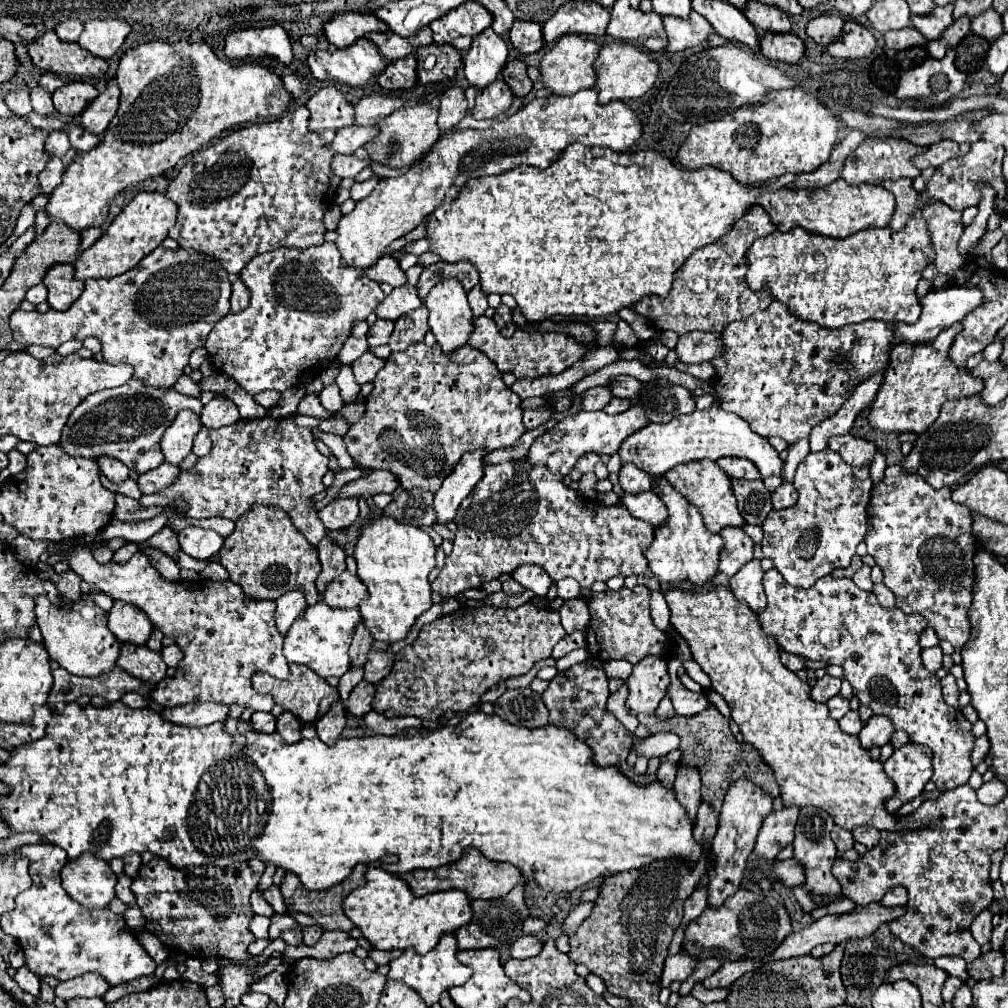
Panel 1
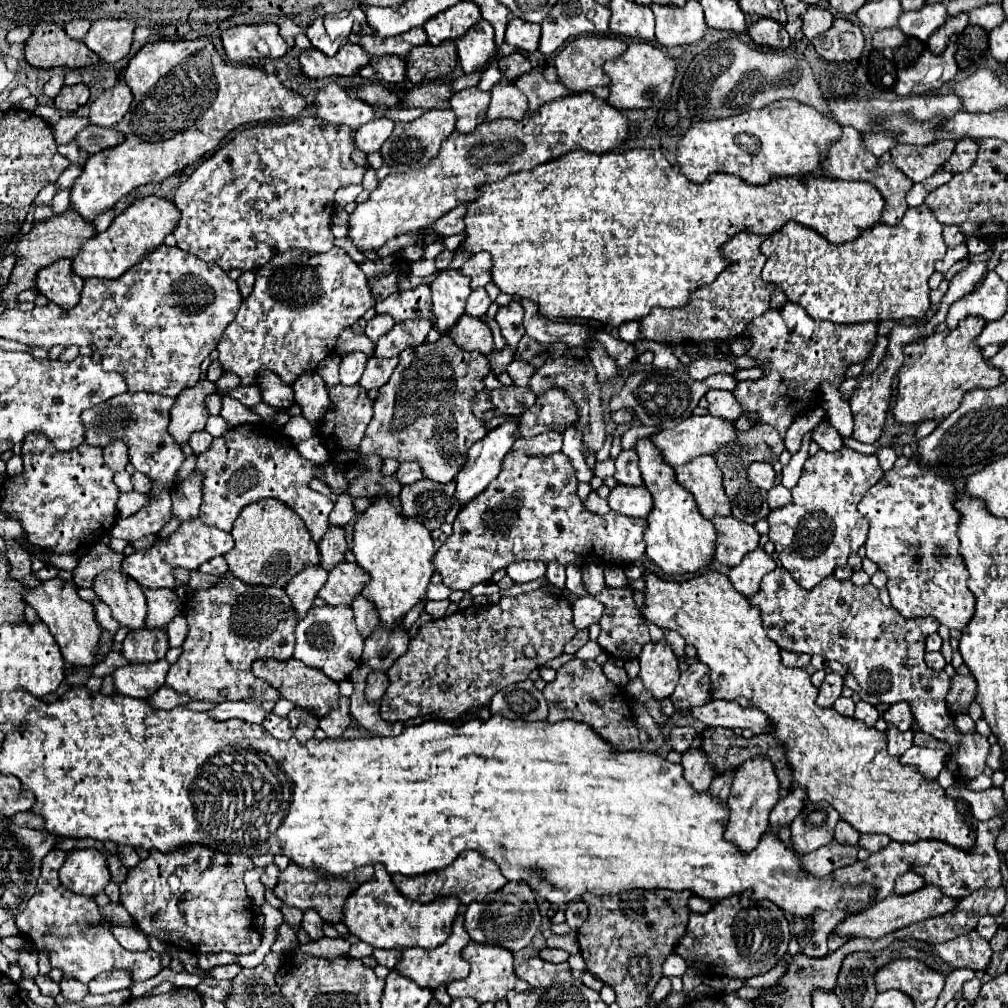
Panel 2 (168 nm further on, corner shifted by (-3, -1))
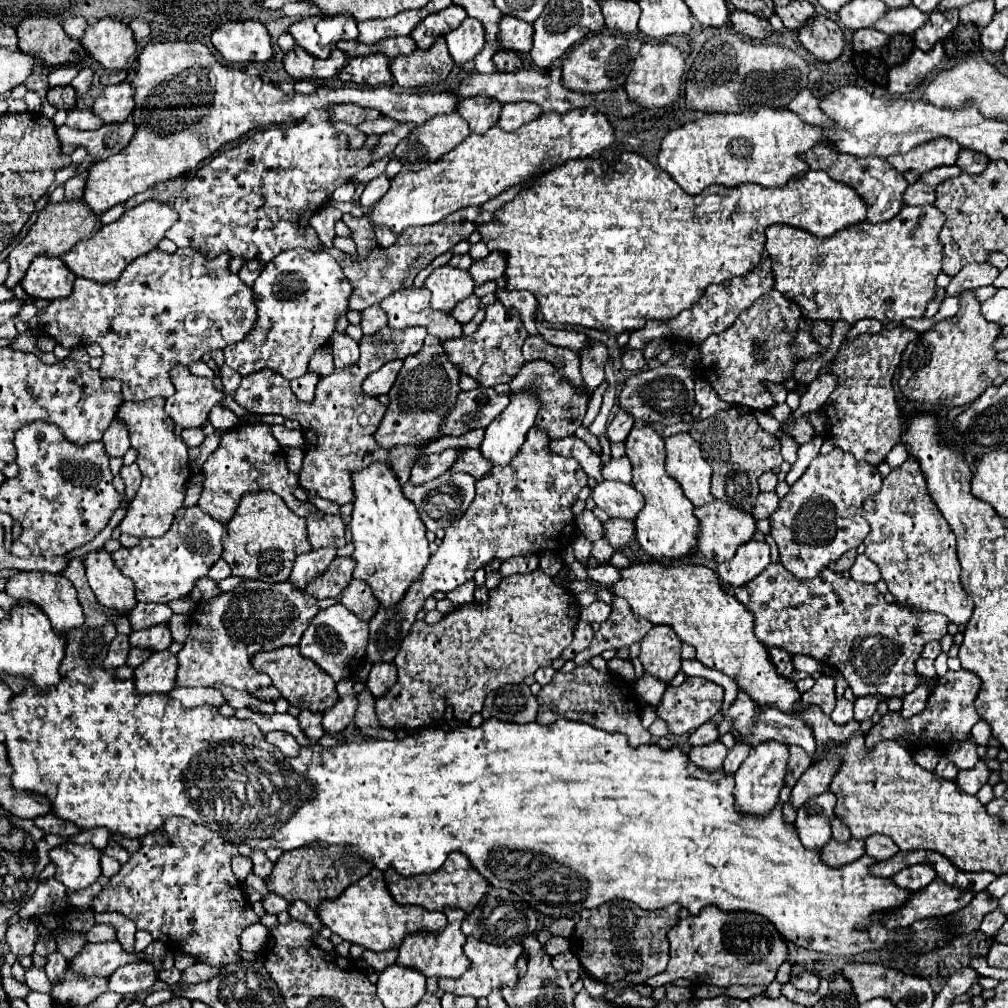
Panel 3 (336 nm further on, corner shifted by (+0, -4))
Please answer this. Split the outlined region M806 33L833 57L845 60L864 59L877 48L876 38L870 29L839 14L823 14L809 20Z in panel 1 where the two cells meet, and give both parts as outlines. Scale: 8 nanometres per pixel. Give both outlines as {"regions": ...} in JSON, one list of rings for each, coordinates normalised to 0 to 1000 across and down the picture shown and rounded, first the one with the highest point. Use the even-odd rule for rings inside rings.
{"regions":[[[[816,14],[802,21],[800,33],[809,43],[819,48],[834,39],[837,25],[838,19],[832,14]]],[[[838,19],[834,39],[819,47],[826,57],[838,60],[852,60],[862,57],[870,48],[867,34],[845,19]]]]}

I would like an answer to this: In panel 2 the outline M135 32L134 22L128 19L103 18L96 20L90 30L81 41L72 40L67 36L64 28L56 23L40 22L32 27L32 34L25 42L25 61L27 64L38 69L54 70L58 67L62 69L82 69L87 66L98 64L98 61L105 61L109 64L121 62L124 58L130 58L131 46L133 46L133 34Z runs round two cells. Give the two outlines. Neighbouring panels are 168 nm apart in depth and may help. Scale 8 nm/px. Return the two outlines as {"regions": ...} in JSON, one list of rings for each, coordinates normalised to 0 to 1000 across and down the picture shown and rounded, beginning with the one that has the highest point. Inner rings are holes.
{"regions":[[[[102,18],[95,20],[80,42],[108,63],[129,58],[132,46],[133,22],[127,19]]],[[[40,22],[25,42],[25,61],[38,68],[81,68],[100,61],[80,41],[71,40],[56,23]]]]}

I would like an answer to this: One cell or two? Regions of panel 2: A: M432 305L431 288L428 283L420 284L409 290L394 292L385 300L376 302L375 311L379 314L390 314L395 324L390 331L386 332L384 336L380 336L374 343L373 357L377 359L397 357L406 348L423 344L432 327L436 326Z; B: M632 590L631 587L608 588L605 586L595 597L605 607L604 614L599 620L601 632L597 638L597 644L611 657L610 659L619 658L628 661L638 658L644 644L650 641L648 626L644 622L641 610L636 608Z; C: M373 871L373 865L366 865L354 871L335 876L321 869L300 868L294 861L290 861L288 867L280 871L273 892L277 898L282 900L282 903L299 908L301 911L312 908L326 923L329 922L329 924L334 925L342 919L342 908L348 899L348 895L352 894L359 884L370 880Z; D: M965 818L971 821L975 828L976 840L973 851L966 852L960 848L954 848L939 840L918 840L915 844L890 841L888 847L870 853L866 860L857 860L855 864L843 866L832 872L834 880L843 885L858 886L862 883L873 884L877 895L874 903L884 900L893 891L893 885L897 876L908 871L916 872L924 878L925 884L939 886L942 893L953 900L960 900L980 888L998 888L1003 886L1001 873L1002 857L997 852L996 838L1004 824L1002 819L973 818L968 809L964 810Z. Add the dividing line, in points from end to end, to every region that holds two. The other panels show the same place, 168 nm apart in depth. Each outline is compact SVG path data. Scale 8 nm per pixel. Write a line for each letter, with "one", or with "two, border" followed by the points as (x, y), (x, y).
A: two, border (395, 323), (412, 318), (425, 318), (433, 325)
B: one
C: one
D: one

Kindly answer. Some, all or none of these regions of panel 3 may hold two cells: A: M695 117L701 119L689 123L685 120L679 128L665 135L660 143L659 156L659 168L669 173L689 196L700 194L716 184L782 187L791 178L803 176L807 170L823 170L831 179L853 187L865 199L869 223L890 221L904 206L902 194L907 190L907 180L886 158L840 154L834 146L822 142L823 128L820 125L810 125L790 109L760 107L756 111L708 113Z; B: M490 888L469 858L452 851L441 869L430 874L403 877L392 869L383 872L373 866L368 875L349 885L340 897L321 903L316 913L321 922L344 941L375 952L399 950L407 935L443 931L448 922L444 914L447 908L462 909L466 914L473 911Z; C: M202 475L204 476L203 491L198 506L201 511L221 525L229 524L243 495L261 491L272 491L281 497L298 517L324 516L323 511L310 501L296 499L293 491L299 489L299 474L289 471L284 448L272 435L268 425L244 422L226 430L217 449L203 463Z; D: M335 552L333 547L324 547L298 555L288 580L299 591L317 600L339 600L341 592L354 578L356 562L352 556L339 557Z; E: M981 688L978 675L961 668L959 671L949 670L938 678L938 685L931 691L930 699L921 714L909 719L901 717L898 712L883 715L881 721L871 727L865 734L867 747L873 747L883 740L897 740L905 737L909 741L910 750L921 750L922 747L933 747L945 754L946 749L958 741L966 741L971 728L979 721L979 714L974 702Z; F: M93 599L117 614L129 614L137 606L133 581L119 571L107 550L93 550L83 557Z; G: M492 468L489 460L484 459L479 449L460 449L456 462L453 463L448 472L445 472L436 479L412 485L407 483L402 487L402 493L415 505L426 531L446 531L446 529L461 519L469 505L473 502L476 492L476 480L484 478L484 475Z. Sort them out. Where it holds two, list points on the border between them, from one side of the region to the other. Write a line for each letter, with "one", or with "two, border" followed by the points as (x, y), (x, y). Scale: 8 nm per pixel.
A: two, border (821, 142), (819, 141), (814, 144), (801, 156), (810, 169)
B: two, border (384, 872), (386, 887), (397, 902), (417, 904), (443, 912)
C: one
D: two, border (336, 556), (328, 567), (304, 591)
E: one
F: one
G: two, border (447, 472), (467, 472), (475, 480)

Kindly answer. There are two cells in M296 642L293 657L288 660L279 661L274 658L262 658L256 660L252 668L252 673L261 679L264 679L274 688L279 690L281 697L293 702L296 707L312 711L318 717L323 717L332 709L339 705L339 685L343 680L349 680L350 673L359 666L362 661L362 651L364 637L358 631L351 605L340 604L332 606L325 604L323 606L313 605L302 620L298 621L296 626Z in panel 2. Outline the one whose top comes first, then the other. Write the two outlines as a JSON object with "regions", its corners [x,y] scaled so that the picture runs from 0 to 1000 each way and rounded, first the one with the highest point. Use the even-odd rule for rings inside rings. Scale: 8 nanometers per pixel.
{"regions":[[[[322,598],[320,601],[311,600],[304,611],[296,616],[293,630],[291,653],[302,657],[304,661],[318,665],[322,671],[333,678],[346,675],[347,668],[359,658],[358,652],[362,634],[355,626],[348,600],[329,601]]],[[[260,653],[254,655],[250,663],[250,668],[259,674],[262,674],[272,683],[277,685],[279,691],[291,696],[294,701],[305,703],[310,705],[315,711],[320,711],[329,703],[332,703],[336,699],[336,680],[331,677],[325,671],[322,671],[321,667],[313,663],[304,661],[302,657],[288,653],[286,655],[277,656],[272,653]]]]}

